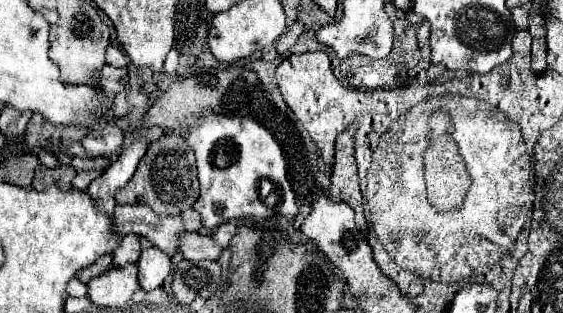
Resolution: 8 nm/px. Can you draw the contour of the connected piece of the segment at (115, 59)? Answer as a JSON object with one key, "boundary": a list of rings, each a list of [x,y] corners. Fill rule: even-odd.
{"boundary":[[[109,45],[107,47],[107,63],[113,65],[113,67],[127,67],[129,65],[129,57],[121,49],[117,49],[115,45]]]}

